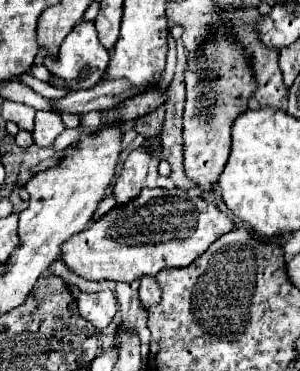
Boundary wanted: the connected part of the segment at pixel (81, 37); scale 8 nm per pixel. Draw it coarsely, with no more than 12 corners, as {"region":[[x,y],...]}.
{"region":[[84,19],[60,45],[58,59],[38,64],[66,79],[70,89],[90,89],[108,67],[94,21]]}

